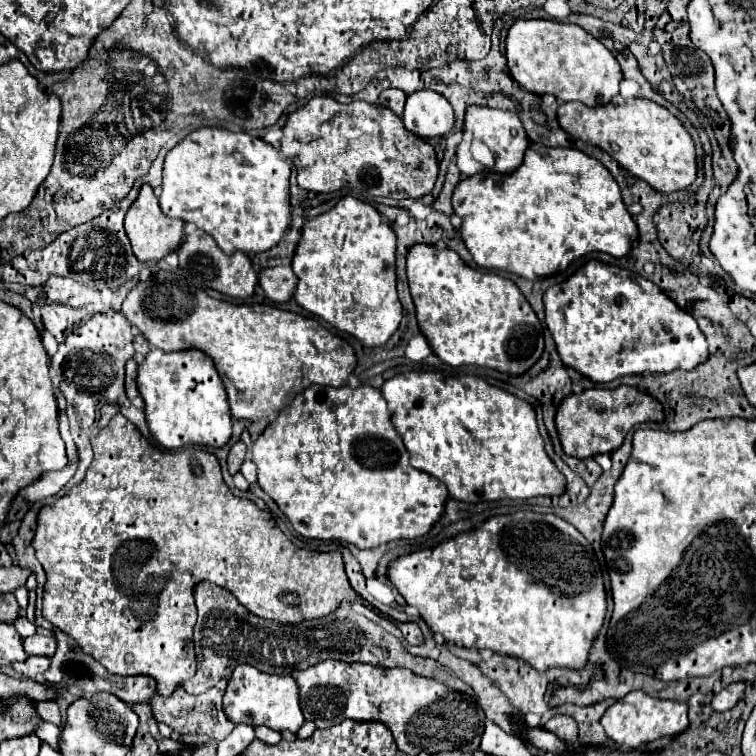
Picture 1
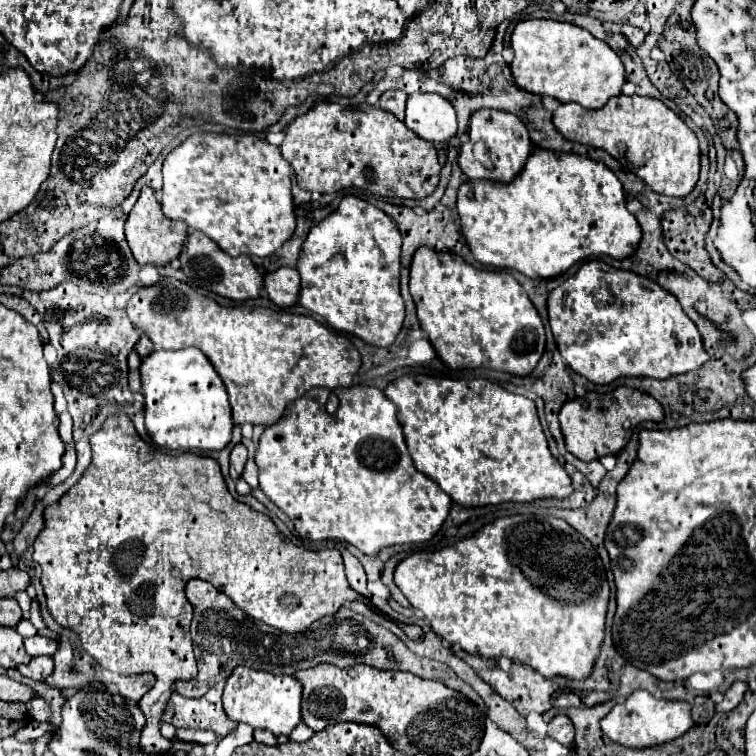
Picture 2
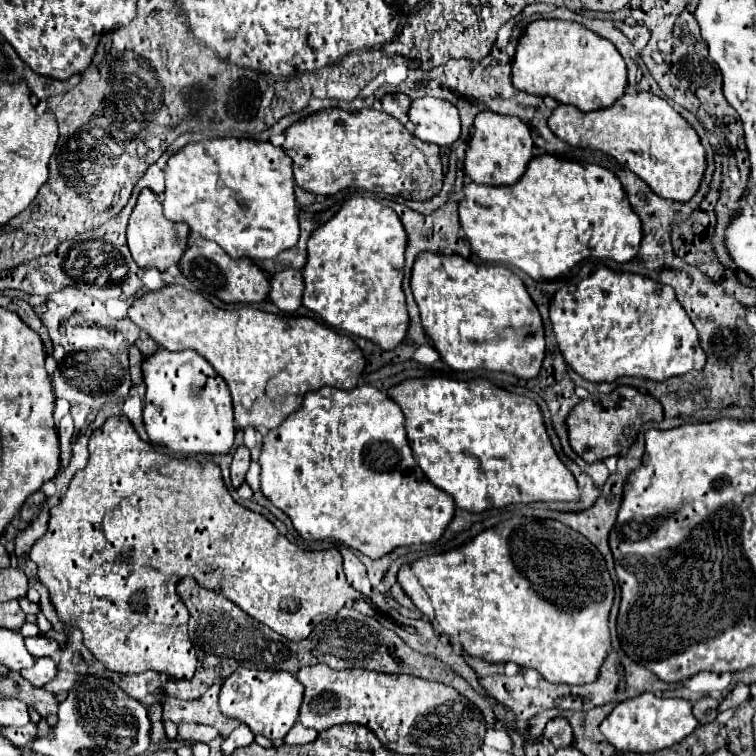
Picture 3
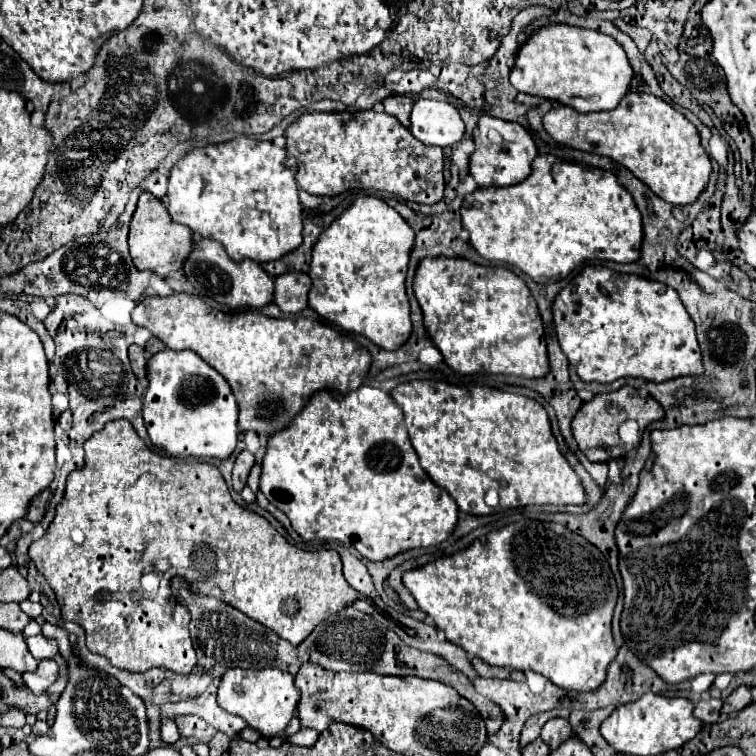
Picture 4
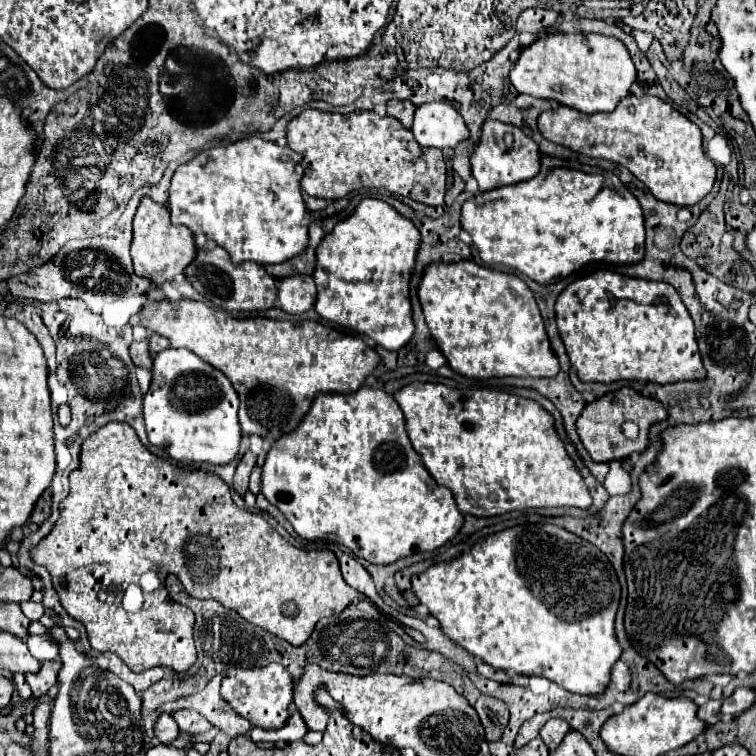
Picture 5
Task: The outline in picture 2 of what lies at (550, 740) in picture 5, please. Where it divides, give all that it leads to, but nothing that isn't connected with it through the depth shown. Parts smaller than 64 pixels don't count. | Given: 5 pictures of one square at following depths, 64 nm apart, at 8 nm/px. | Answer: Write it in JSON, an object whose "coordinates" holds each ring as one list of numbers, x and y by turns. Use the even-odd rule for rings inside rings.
{"coordinates":[[554,716,548,722,548,736,562,746,574,746,574,726,568,716]]}

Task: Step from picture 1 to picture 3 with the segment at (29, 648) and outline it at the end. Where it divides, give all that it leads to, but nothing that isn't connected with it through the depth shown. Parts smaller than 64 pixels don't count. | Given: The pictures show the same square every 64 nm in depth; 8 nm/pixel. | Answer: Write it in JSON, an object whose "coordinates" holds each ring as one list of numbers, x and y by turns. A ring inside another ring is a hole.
{"coordinates":[[42,634,34,636,34,638,26,638,26,648,34,658,42,658,42,656,54,656,60,646,54,638,46,638]]}

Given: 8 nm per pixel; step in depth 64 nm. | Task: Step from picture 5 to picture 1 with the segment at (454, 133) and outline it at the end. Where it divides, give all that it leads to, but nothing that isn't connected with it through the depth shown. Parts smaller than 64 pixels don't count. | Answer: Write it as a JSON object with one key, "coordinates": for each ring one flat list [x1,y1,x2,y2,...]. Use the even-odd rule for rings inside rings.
{"coordinates":[[420,90,408,94,402,120,412,134,420,138,436,138,454,128,454,110,442,94,434,90]]}

